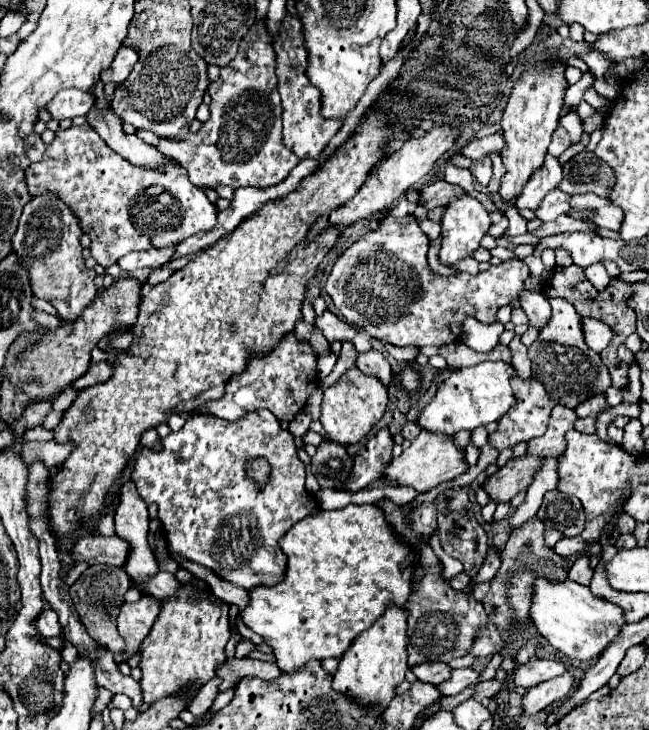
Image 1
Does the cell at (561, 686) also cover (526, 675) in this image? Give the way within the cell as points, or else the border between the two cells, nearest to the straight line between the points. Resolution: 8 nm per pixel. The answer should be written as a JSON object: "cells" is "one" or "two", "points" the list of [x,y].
{"cells":"two","points":[[528,689],[544,681],[559,677],[567,670]]}

